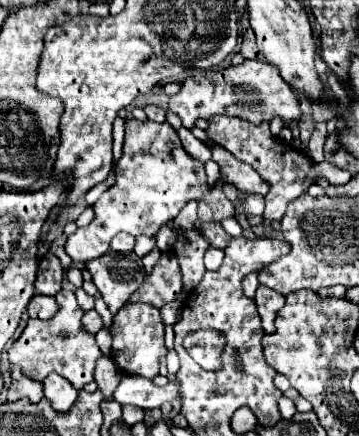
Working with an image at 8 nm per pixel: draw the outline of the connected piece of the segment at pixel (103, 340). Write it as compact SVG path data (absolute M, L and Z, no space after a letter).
M103 328L95 335L97 345L104 355L111 356L112 335L108 328Z

